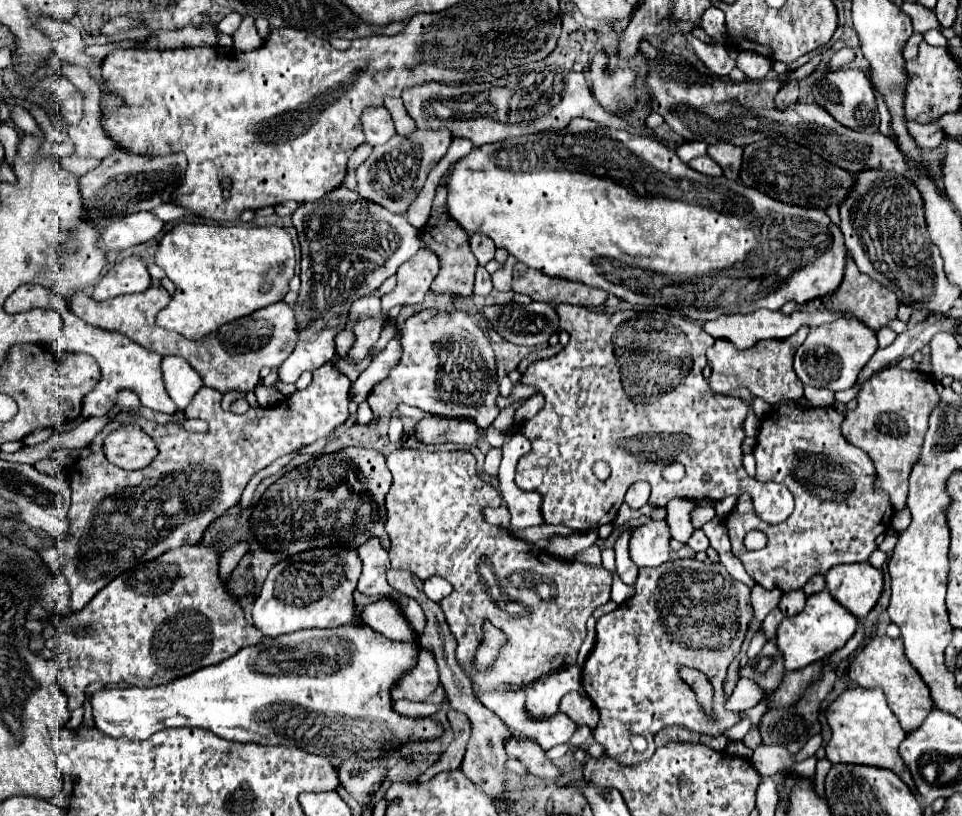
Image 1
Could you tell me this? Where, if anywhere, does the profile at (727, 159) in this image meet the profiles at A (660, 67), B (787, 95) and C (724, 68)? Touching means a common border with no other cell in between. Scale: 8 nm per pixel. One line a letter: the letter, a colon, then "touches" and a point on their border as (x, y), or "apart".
A: touches (727, 142)
B: apart
C: apart

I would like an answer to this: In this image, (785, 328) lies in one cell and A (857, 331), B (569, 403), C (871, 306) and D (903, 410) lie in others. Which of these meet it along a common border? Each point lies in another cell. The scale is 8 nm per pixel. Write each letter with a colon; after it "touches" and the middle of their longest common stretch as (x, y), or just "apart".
A: touches (832, 322)
B: touches (707, 332)
C: touches (817, 310)
D: apart

